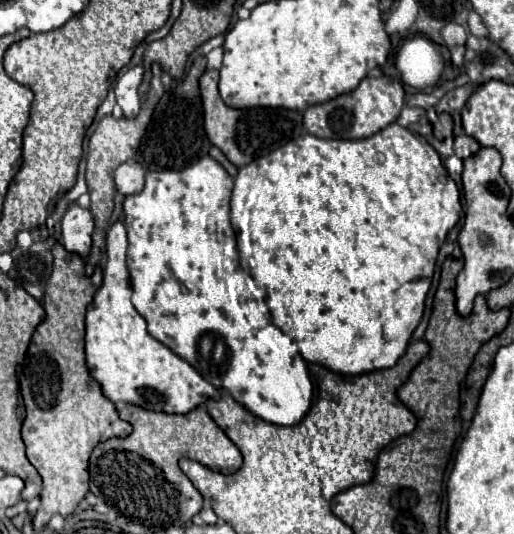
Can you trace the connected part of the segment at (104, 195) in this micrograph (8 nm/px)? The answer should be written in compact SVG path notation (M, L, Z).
M155 72L153 80L151 80L151 88L147 92L147 100L141 104L141 112L139 116L127 120L127 118L113 118L111 114L105 116L97 130L91 134L89 138L89 152L87 152L87 186L89 186L89 194L91 194L91 214L95 218L95 232L93 232L93 248L85 260L85 266L87 266L87 274L93 274L95 266L99 264L101 260L101 254L105 252L105 232L107 232L107 226L109 226L109 218L111 218L111 212L114 208L114 196L116 194L115 182L113 182L113 170L127 162L129 158L135 156L137 148L139 148L139 142L145 134L145 128L153 116L153 110L159 102L159 98L163 96L163 84L161 84L161 78L159 78L159 72Z

